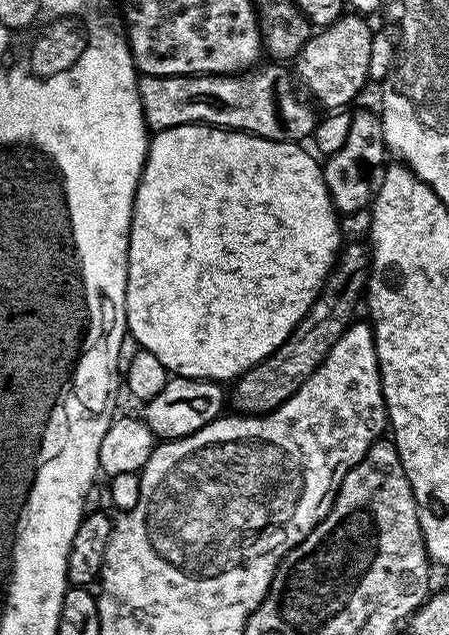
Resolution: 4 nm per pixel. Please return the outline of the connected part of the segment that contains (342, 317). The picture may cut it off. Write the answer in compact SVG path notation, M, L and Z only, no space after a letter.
M365 244L349 245L339 252L334 268L326 276L317 299L304 315L304 319L300 319L292 335L288 335L286 342L276 347L270 357L266 357L258 365L253 365L247 373L233 382L232 405L238 408L235 410L239 414L271 413L273 409L292 399L292 395L296 395L303 383L318 370L320 363L324 363L340 335L344 335L344 331L350 328L355 320L354 304L363 300L366 280L370 277L370 251Z

